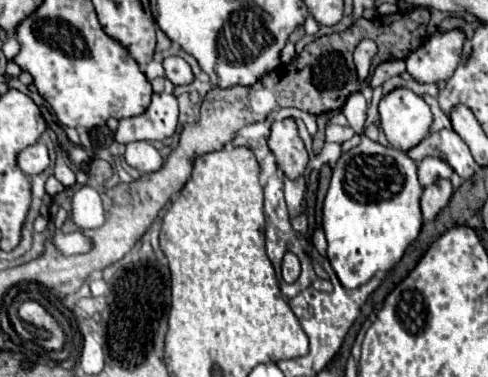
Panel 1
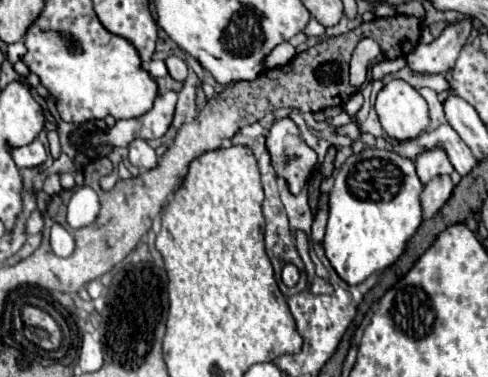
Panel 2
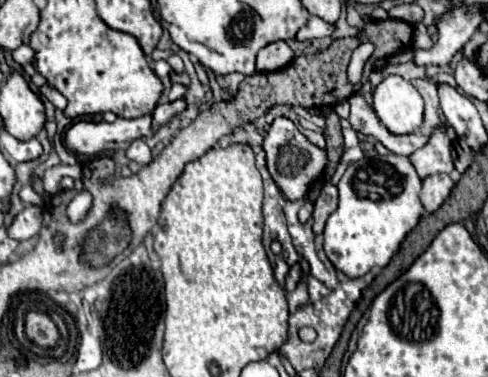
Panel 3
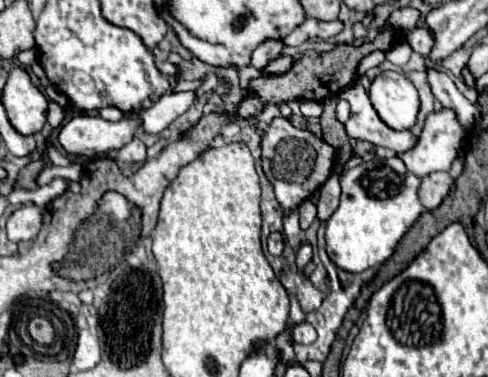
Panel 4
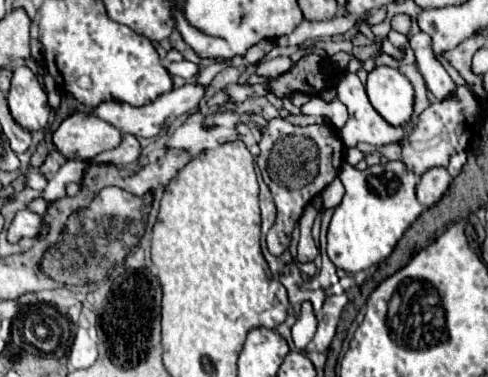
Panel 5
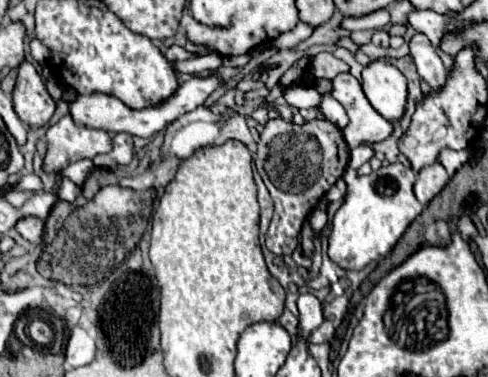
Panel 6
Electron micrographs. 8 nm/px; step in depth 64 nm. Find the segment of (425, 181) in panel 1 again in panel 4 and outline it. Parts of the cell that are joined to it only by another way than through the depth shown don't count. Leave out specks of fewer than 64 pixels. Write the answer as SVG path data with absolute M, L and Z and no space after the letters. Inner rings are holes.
M440 108L440 110L434 110L426 116L426 122L424 122L424 128L418 136L418 142L414 148L406 150L402 154L402 162L406 164L406 168L416 174L416 176L426 176L430 172L438 172L438 170L450 170L452 166L452 160L462 152L462 148L466 146L466 140L468 140L468 130L458 122L458 118L454 116L454 110L450 108Z

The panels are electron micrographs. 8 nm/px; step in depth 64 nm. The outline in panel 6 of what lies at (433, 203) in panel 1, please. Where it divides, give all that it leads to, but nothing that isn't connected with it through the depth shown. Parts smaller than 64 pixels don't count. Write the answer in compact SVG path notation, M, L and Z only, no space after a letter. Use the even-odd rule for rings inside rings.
M430 164L430 166L422 168L418 172L418 178L414 184L414 194L416 194L418 202L426 206L446 186L448 180L450 180L450 176L442 164Z

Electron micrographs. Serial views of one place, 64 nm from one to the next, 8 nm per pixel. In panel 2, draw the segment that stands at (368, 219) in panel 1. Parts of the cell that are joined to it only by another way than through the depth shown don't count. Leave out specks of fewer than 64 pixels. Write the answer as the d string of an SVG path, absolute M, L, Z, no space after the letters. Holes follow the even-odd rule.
M362 150L342 164L330 192L330 216L324 236L326 258L342 280L346 280L348 284L360 284L372 272L388 268L404 252L406 242L422 222L422 206L418 198L420 192L422 182L416 176L414 162L392 150Z

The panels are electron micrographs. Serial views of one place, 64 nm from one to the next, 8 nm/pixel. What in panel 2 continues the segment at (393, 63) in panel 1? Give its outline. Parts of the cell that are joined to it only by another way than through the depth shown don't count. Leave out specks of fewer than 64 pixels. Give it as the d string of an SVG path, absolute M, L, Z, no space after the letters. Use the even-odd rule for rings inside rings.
M394 58L394 60L382 60L382 62L378 62L378 64L374 64L374 68L372 68L372 78L382 78L384 74L388 74L388 72L396 72L396 70L400 70L402 66L406 64L406 60L404 58Z

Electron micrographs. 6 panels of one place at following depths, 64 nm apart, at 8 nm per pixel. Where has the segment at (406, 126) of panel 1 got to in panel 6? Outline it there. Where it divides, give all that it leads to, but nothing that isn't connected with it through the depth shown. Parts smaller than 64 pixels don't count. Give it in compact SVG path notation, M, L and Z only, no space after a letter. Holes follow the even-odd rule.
M378 58L362 70L362 90L370 104L390 122L404 114L406 78L398 68Z

